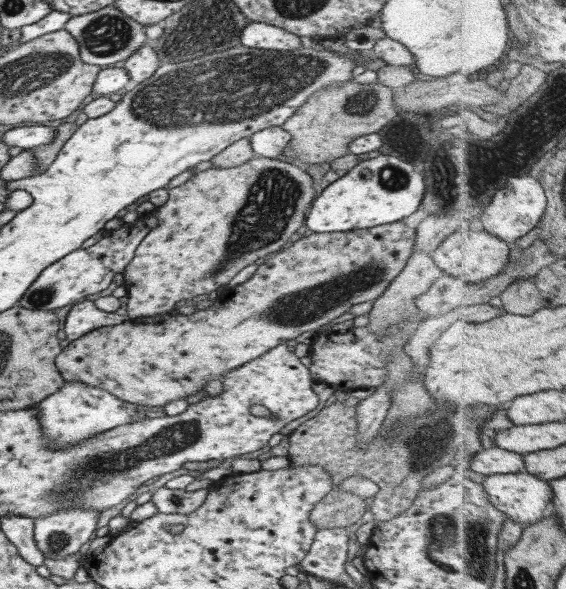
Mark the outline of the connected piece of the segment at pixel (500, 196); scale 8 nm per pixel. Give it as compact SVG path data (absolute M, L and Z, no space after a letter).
M530 175L513 176L509 177L505 187L493 195L491 204L479 218L479 226L499 239L507 241L512 246L516 240L539 226L546 210L548 210L548 196L539 179L536 180Z

